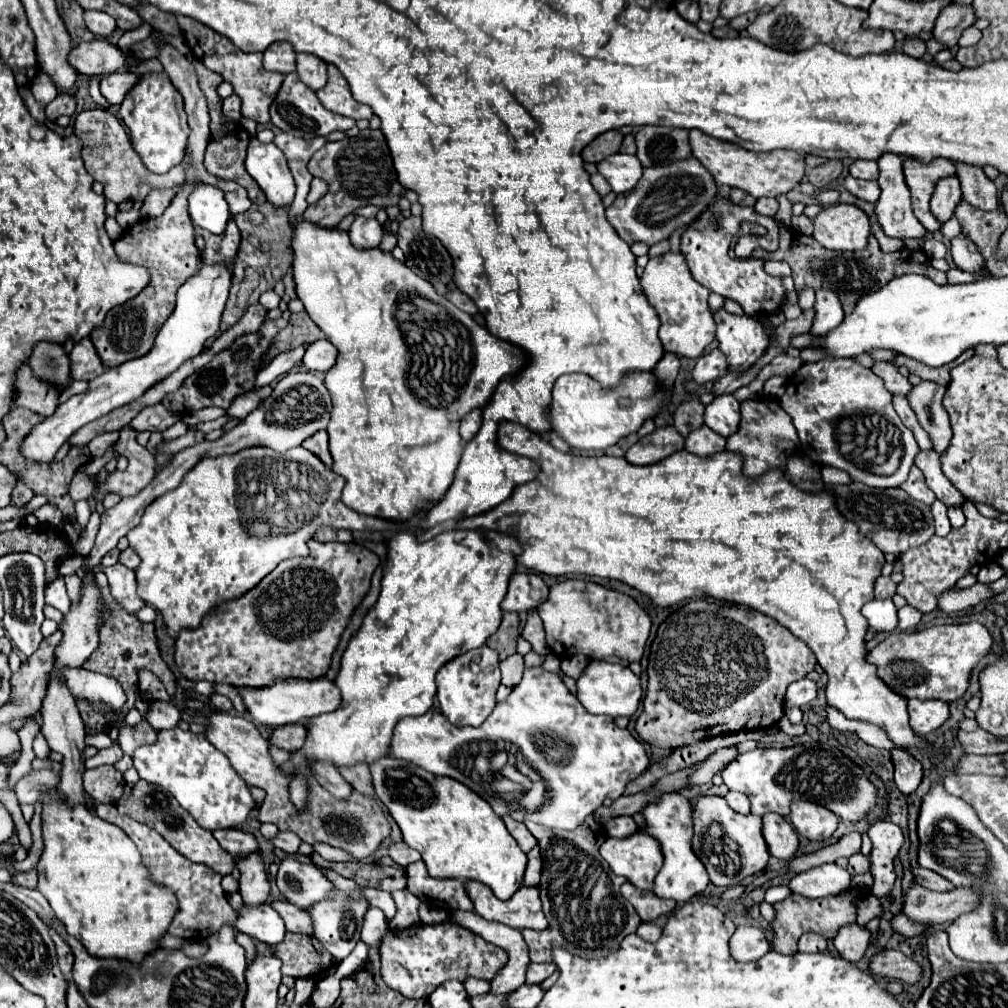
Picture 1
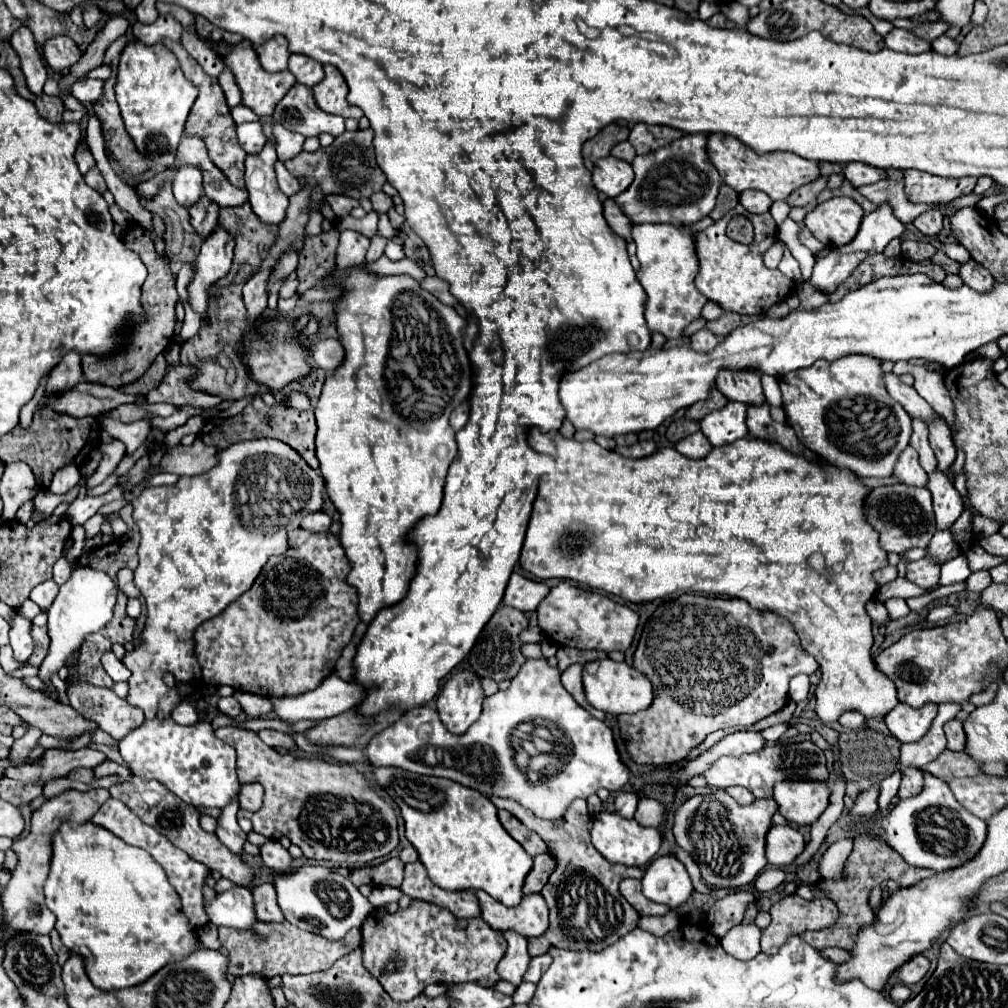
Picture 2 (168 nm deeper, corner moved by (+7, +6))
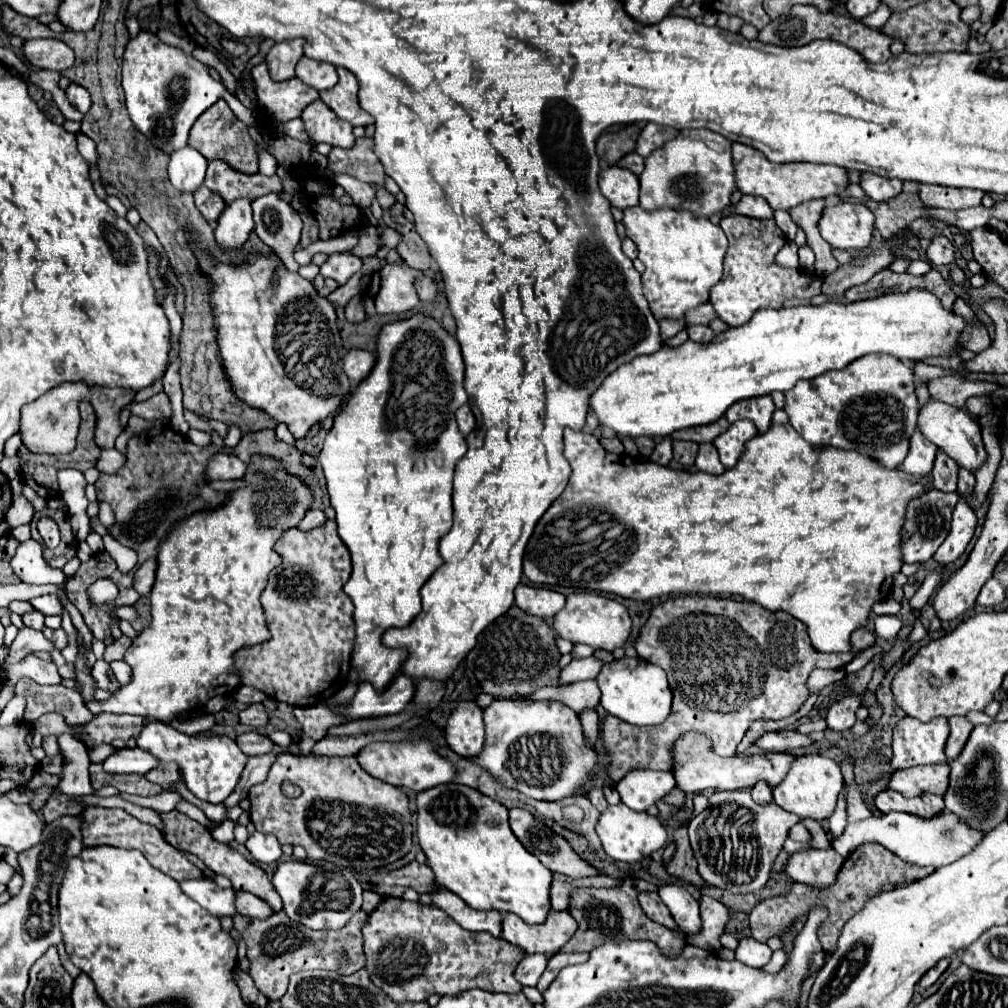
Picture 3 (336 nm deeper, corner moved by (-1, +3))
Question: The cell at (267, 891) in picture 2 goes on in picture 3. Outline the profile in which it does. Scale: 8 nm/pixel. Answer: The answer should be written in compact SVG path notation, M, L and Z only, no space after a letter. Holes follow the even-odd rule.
M237 892L235 894L235 908L237 908L239 914L249 916L249 918L267 918L267 916L271 916L271 908L263 900L259 900L257 896L247 894L247 892Z

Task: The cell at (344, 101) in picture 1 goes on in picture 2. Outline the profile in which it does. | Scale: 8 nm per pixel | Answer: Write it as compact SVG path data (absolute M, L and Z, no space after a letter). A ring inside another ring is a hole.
M325 65L325 79L313 87L313 95L317 105L327 113L341 115L345 119L363 117L363 111L347 101L347 83L341 71L333 65Z

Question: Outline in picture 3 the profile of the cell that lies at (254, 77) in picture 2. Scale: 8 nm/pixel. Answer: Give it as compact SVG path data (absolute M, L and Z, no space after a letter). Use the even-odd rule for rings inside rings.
M265 62L253 68L253 78L257 82L259 104L271 118L279 122L299 118L303 108L319 100L319 92L303 84L299 78L291 78L285 82L273 82L267 72Z

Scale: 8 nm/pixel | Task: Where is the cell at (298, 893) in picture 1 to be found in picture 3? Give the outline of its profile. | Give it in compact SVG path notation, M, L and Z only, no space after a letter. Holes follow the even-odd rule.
M253 832L247 842L245 842L247 850L251 852L255 862L263 862L263 864L271 864L277 862L281 858L281 844L275 840L275 836L271 834L263 834L263 832Z

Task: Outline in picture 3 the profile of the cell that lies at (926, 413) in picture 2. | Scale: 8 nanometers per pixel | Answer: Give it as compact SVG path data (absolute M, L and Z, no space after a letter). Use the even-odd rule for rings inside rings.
M929 400L927 406L919 410L919 428L927 440L937 444L943 452L947 452L947 456L951 456L961 468L967 468L969 472L977 472L987 460L987 452L981 440L981 428L967 412L955 406L943 404L939 400Z

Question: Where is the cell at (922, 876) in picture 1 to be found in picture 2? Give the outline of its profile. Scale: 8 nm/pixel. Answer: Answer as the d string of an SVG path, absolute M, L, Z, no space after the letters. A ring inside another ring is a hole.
M859 837L859 839L855 839L855 847L847 859L845 877L841 881L821 879L821 885L829 891L829 899L831 901L843 901L843 905L837 903L837 907L839 907L837 925L833 925L829 929L821 929L821 931L805 931L800 934L801 939L809 945L813 945L815 949L825 949L825 947L849 949L855 943L855 937L859 935L859 931L865 929L867 925L871 925L875 919L875 913L871 913L867 899L869 899L871 889L875 885L879 885L879 881L893 879L903 887L911 887L911 885L915 885L923 879L929 879L933 875L935 875L935 871L931 871L931 869L919 869L919 867L907 865L907 861L903 861L903 857L899 857L899 853L895 853L889 845L867 839L867 837Z

